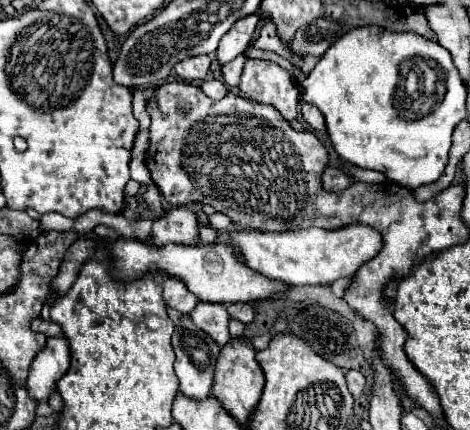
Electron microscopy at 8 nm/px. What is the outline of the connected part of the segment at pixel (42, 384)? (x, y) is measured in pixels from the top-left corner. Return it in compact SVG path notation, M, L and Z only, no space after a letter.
M64 336L48 338L46 348L34 358L28 376L28 390L36 402L46 402L54 392L56 382L70 366L70 348Z

